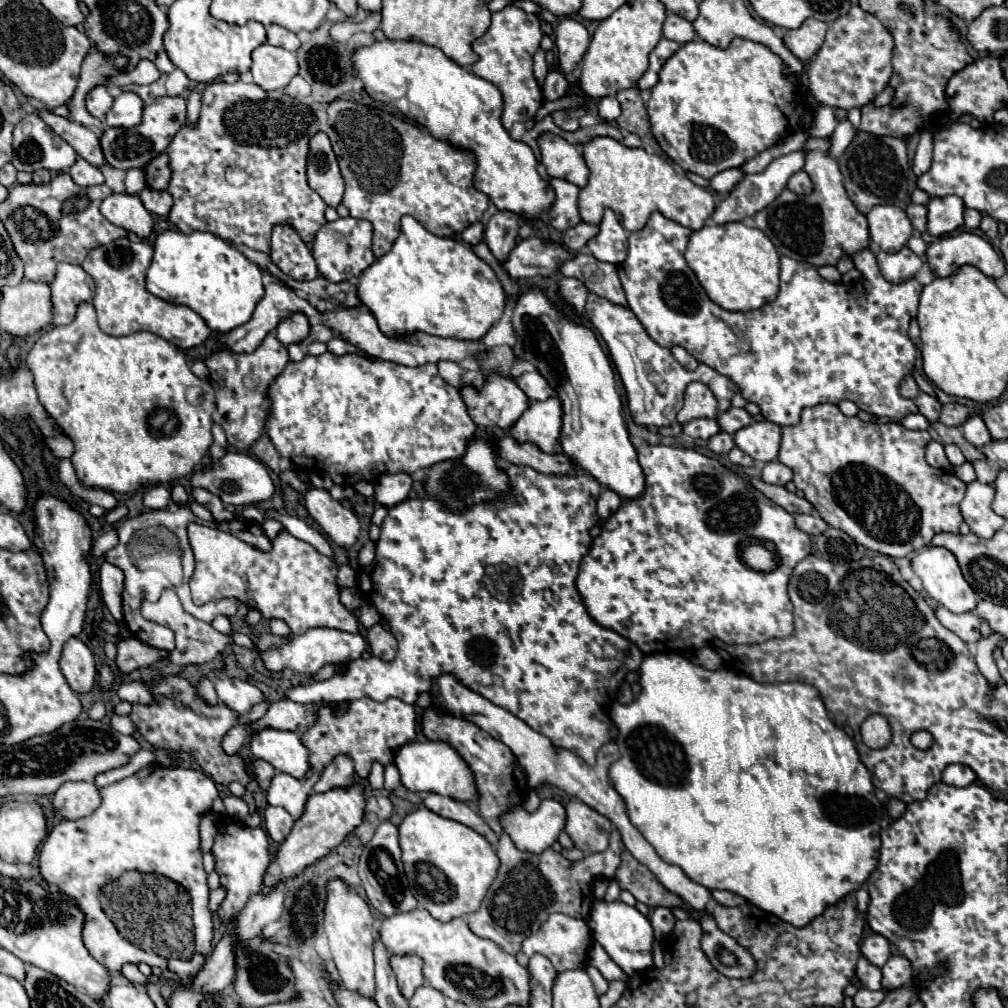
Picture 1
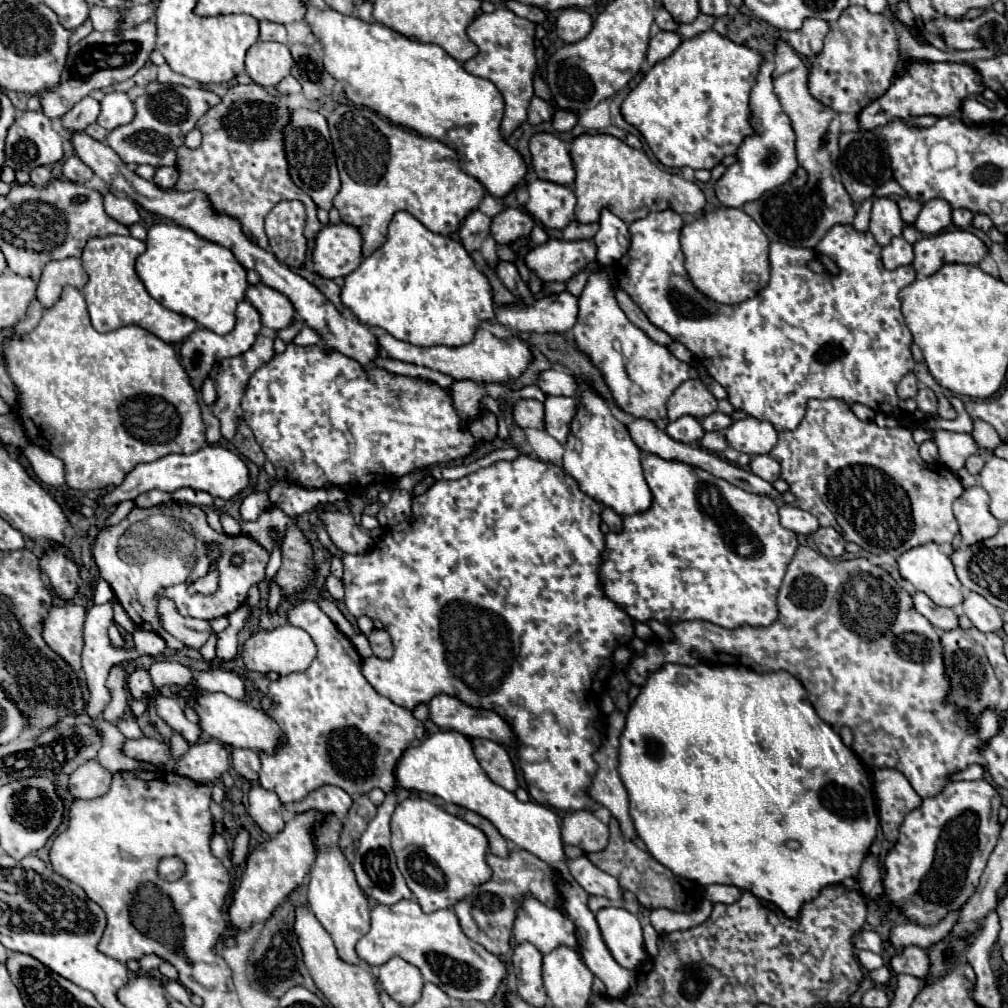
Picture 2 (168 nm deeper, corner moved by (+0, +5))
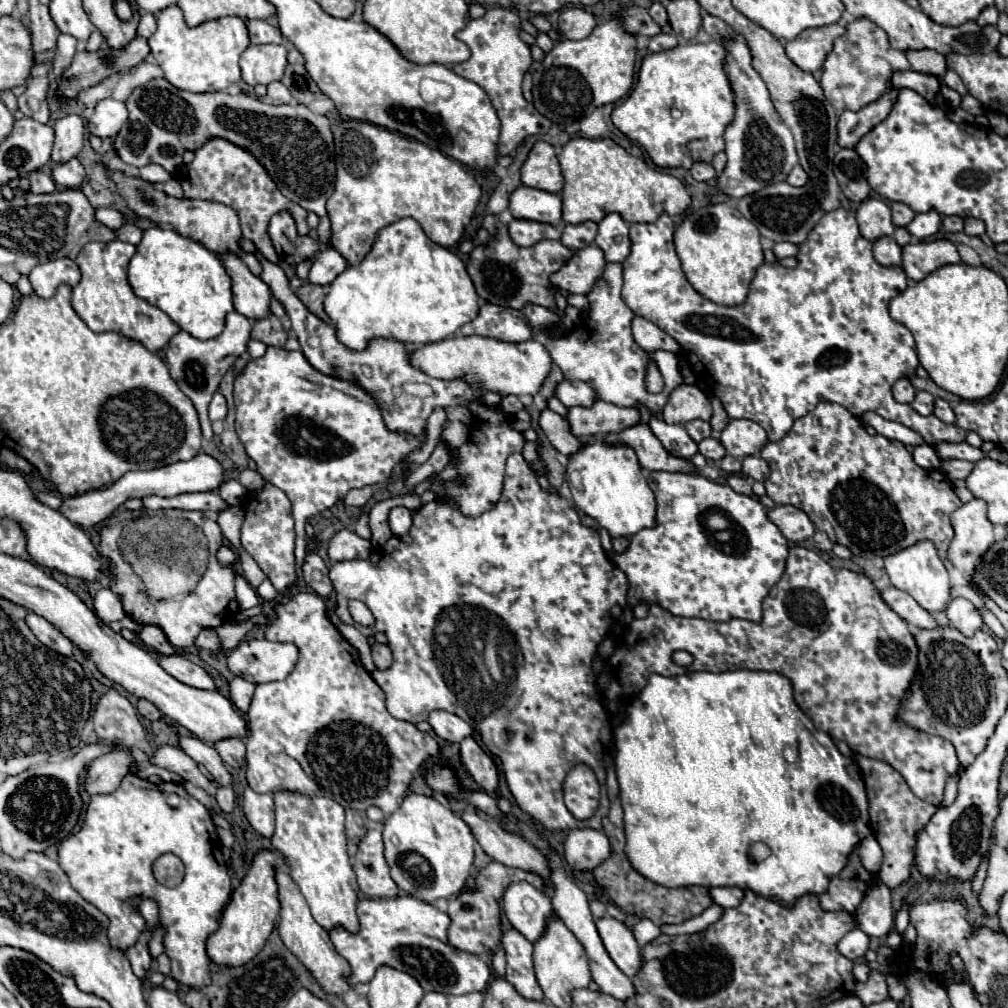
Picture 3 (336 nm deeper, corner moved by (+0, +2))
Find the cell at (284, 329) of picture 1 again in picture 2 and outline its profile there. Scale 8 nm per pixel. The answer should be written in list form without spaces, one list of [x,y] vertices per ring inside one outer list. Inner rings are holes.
[[[266,284],[248,286],[246,300],[252,302],[252,306],[256,306],[256,310],[260,310],[262,326],[272,328],[274,332],[288,328],[294,322],[296,310],[294,310],[292,302],[278,290],[268,288]]]

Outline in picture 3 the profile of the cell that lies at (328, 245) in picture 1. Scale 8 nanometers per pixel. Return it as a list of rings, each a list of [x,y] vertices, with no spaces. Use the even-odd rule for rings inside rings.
[[[326,247],[324,251],[320,251],[314,257],[308,279],[310,279],[310,283],[324,287],[324,285],[330,285],[346,267],[348,267],[348,263],[344,261],[344,257],[340,257],[340,253],[336,253],[336,249]]]

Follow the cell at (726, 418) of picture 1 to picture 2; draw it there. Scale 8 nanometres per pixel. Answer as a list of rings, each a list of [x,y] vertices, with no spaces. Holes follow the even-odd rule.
[[[716,410],[714,414],[710,414],[710,416],[704,416],[702,420],[702,426],[704,426],[704,430],[708,432],[708,430],[726,430],[734,420],[728,416],[728,414],[724,414],[724,412],[720,412],[720,410]]]

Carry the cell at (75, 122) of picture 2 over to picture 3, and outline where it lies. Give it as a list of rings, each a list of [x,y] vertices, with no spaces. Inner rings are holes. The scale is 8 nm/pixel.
[[[66,115],[54,125],[54,147],[50,159],[54,163],[68,163],[76,157],[84,143],[84,123],[78,115]]]

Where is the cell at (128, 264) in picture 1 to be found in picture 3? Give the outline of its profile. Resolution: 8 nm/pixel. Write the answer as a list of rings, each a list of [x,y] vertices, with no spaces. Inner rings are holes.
[[[122,241],[110,243],[88,243],[78,253],[76,263],[80,267],[82,279],[76,287],[72,287],[72,309],[76,315],[92,329],[92,331],[116,331],[126,339],[132,339],[146,347],[148,351],[156,353],[164,349],[174,333],[178,333],[178,325],[154,305],[148,305],[144,299],[136,297],[132,287],[126,279],[128,261],[136,253],[136,247]]]

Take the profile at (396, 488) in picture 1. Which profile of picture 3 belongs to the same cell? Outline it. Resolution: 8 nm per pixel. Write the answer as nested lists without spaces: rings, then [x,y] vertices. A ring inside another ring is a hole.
[[[394,507],[392,511],[390,511],[390,529],[392,529],[392,533],[394,535],[404,535],[404,533],[408,533],[410,531],[410,527],[412,527],[412,519],[410,519],[410,511],[408,509],[404,509],[404,507]]]

